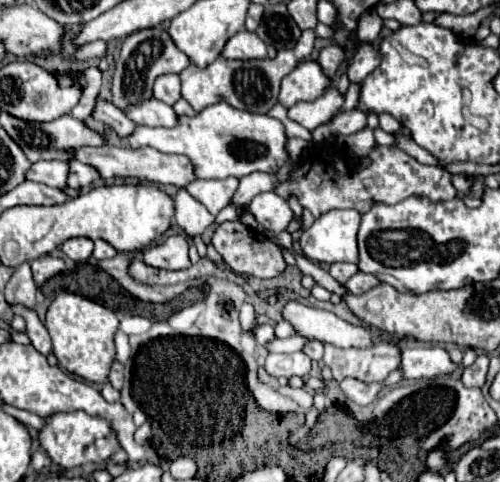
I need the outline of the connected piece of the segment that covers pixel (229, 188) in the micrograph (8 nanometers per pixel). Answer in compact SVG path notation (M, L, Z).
M228 177L228 179L194 179L188 187L188 193L200 201L212 215L218 215L222 207L226 207L232 199L232 195L238 189L238 179L236 177Z

